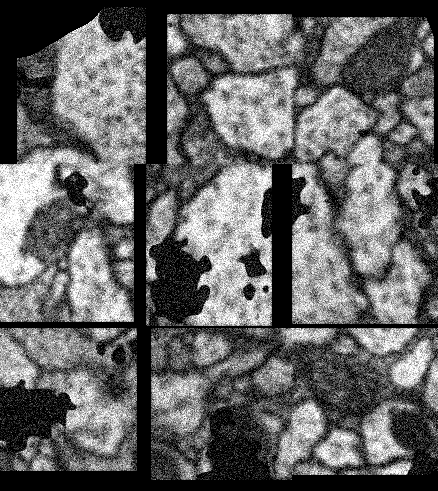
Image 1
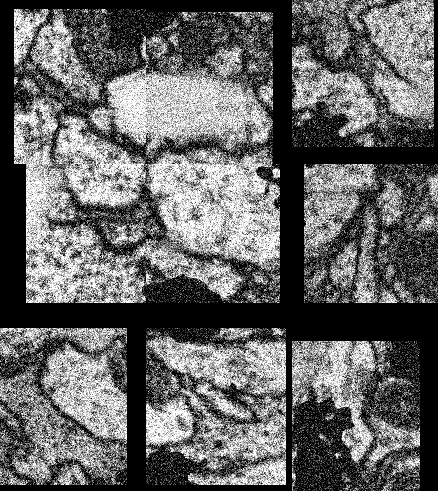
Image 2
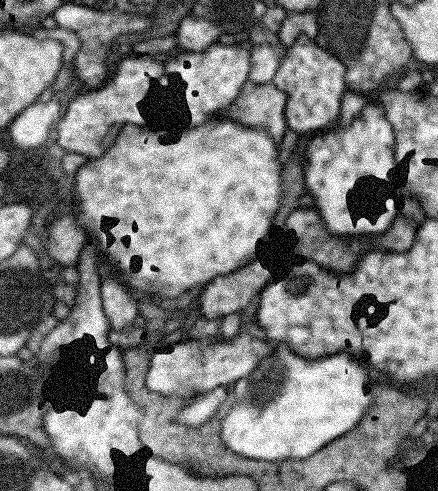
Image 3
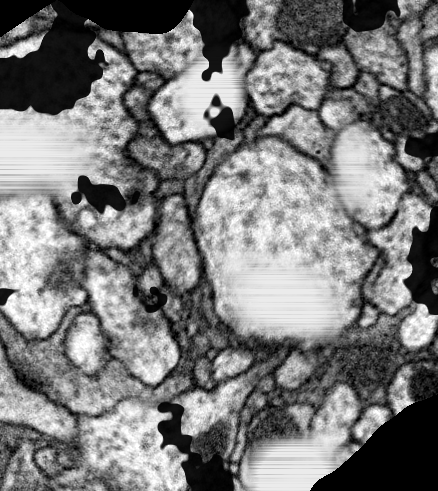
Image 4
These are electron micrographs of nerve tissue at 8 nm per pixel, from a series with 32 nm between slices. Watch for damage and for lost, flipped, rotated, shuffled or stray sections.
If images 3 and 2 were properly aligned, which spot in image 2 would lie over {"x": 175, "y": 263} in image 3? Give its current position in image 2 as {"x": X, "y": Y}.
{"x": 269, "y": 242}

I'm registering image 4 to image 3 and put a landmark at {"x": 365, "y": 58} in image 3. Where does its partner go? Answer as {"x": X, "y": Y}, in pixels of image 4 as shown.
{"x": 270, "y": 15}

